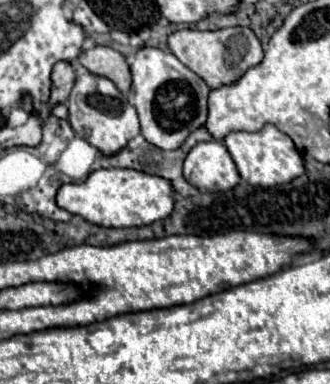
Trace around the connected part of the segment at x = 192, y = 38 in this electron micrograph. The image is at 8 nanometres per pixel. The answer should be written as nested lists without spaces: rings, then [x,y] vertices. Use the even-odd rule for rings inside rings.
[[[231,27],[219,31],[193,31],[181,29],[169,35],[171,53],[193,73],[197,73],[211,89],[231,85],[243,77],[243,73],[263,61],[263,49],[259,39],[249,27]]]

